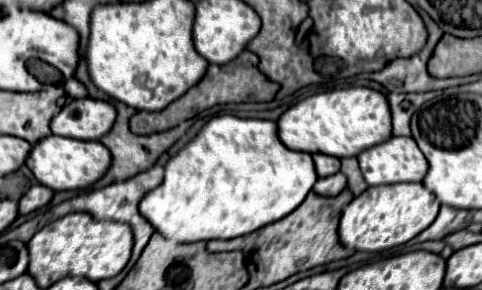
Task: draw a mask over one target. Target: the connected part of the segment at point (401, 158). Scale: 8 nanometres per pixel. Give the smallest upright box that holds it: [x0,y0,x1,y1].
[357,136,427,186]

